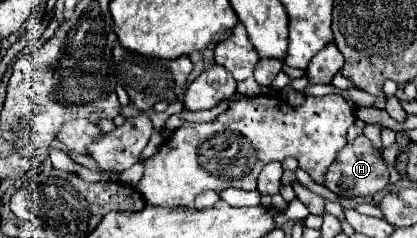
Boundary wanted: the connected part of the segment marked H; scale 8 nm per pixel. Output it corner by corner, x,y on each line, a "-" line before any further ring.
362,134
356,136
352,142
348,142
336,154
334,162
328,166
328,172
324,176
324,186
342,198
366,198
388,186
388,168
382,162
380,152
374,150
370,140

